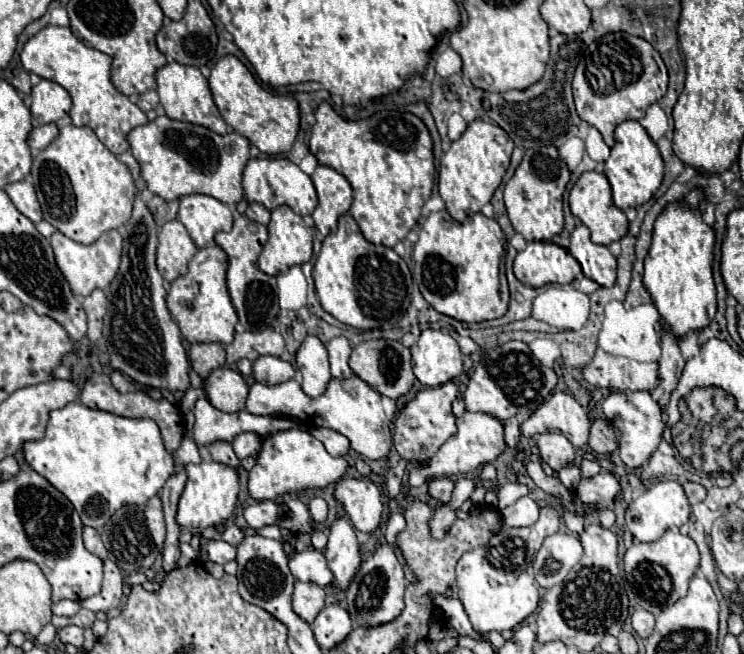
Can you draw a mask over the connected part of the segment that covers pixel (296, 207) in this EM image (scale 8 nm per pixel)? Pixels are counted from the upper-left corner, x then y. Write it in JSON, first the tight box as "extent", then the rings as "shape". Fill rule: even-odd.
{"extent":[243,158,317,216],"shape":[[[251,158],[243,172],[243,192],[249,204],[259,202],[259,204],[265,204],[265,208],[269,210],[285,204],[293,212],[305,216],[305,214],[311,214],[317,206],[317,194],[311,178],[287,158]]]}

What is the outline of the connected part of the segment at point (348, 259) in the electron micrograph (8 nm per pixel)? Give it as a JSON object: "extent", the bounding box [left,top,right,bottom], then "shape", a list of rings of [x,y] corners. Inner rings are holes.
{"extent":[313,214,411,330],"shape":[[[343,214],[337,232],[323,240],[313,266],[315,290],[321,306],[339,322],[357,330],[373,330],[383,324],[397,324],[411,302],[411,272],[407,262],[393,248],[375,246],[365,240],[357,222]]]}

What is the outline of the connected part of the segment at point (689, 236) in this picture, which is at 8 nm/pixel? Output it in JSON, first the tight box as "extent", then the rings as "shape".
{"extent":[643,190,717,340],"shape":[[[693,190],[683,202],[669,204],[655,220],[653,244],[645,256],[643,284],[651,294],[653,304],[657,304],[663,322],[669,324],[669,328],[673,328],[673,332],[677,332],[681,340],[689,332],[707,328],[717,312],[711,272],[715,232],[695,212],[703,198],[705,196],[701,190]]]}

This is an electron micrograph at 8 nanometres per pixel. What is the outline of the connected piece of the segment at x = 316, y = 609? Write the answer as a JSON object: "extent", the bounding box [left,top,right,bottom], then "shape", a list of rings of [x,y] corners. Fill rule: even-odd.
{"extent":[293,582,325,624],"shape":[[[295,582],[293,610],[309,624],[325,606],[325,590],[313,582]]]}

